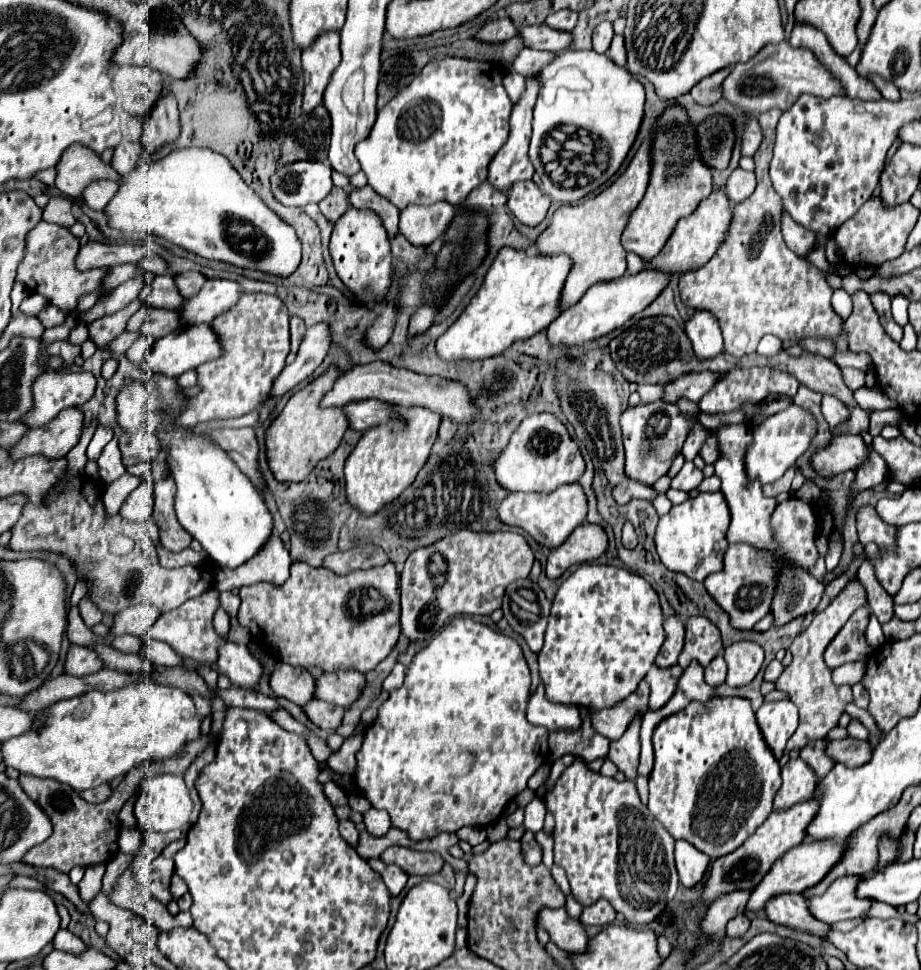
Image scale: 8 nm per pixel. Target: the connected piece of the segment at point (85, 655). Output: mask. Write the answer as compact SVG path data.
M70 644L66 660L64 660L64 674L86 676L86 674L98 672L98 670L102 670L102 664L98 664L98 658L94 656L94 652L90 652L84 646Z

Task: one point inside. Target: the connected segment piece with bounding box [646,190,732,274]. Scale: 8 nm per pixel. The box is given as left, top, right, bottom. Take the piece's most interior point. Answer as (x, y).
(696, 238)

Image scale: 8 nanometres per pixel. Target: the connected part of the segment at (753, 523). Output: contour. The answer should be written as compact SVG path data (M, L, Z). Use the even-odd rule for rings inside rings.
M734 424L734 426L722 426L720 430L716 430L716 436L722 450L722 458L714 464L714 468L716 468L716 476L722 480L722 494L728 506L732 508L732 522L726 532L726 540L730 544L748 544L756 550L772 552L780 560L780 554L776 550L778 544L774 540L774 530L770 526L770 516L776 510L776 498L766 498L762 494L760 484L750 482L746 478L746 470L742 466L742 456L746 452L746 444L750 444L752 430L746 428L744 424Z

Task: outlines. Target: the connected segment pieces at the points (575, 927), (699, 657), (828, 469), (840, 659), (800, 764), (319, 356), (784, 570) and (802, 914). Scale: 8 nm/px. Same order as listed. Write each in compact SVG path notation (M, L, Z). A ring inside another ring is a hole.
M564 908L558 910L546 910L542 916L538 916L538 926L546 928L552 942L570 954L584 954L588 948L588 934L580 920L574 920L568 916Z
M690 616L686 620L686 644L678 658L678 664L682 668L688 668L690 662L696 660L702 666L708 666L720 648L722 640L718 628L714 628L714 624L710 624L710 620L704 616Z
M840 434L830 440L828 446L818 448L812 458L810 466L822 478L832 478L846 470L854 470L862 460L868 458L868 448L864 446L860 436L854 434Z
M868 604L860 606L850 620L844 624L844 628L838 632L838 636L830 642L830 646L824 652L824 660L830 670L858 660L868 660L872 650L864 638L866 626L870 620L870 608Z
M788 760L782 768L782 788L774 798L774 810L784 810L808 800L818 786L818 776L804 760Z
M326 324L312 326L300 344L296 360L282 370L278 380L274 380L270 396L282 398L286 392L294 390L300 382L312 376L312 372L322 364L324 356L328 354L328 348L330 348L328 326Z
M782 560L778 564L774 600L770 604L772 626L780 628L796 618L814 614L822 594L824 586L804 566Z
M778 894L766 902L764 912L770 922L780 926L790 926L816 936L826 936L830 932L828 924L818 924L818 920L806 912L806 898L802 894Z

